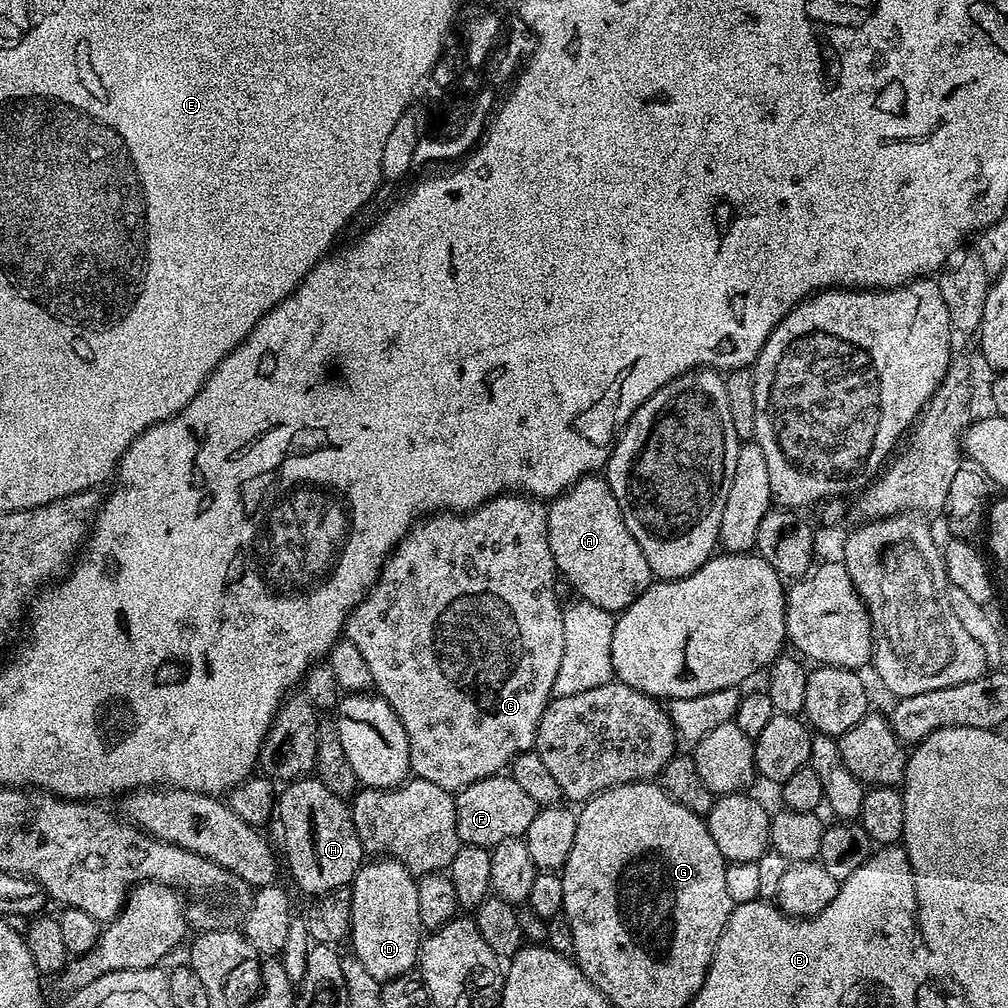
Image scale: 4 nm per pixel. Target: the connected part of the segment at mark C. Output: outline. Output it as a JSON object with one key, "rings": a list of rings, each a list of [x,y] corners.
{"rings":[[[505,494],[495,496],[492,500],[488,500],[482,506],[472,509],[470,512],[463,514],[432,514],[427,518],[421,519],[412,525],[411,530],[404,535],[403,540],[392,549],[392,555],[384,561],[384,569],[380,571],[380,578],[376,581],[375,586],[364,595],[363,600],[352,609],[348,616],[346,625],[346,638],[350,642],[354,642],[354,646],[358,646],[362,658],[366,662],[366,666],[370,666],[370,674],[372,675],[372,683],[375,691],[384,697],[384,700],[394,710],[394,714],[398,714],[398,718],[402,722],[402,726],[406,730],[406,738],[410,742],[410,772],[413,777],[425,779],[426,782],[434,782],[435,785],[447,788],[449,790],[459,790],[470,786],[474,782],[478,782],[487,776],[494,776],[503,773],[505,769],[512,763],[512,759],[523,752],[531,752],[536,747],[536,731],[538,730],[538,722],[542,718],[542,714],[546,710],[549,700],[553,699],[552,687],[554,686],[554,678],[558,678],[558,666],[562,666],[562,646],[564,645],[564,613],[562,604],[556,601],[556,580],[558,584],[558,573],[556,571],[556,563],[550,554],[550,542],[548,541],[548,510],[541,501],[523,494]]]}

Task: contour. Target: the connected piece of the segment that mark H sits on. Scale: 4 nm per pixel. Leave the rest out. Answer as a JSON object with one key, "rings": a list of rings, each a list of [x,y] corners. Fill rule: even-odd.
{"rings":[[[305,778],[291,781],[288,788],[278,796],[278,820],[284,827],[284,852],[288,855],[288,872],[292,880],[311,898],[325,896],[327,892],[337,892],[339,888],[351,885],[356,871],[365,863],[366,853],[358,838],[358,830],[352,821],[352,809],[343,796],[326,790],[319,778]]]}

